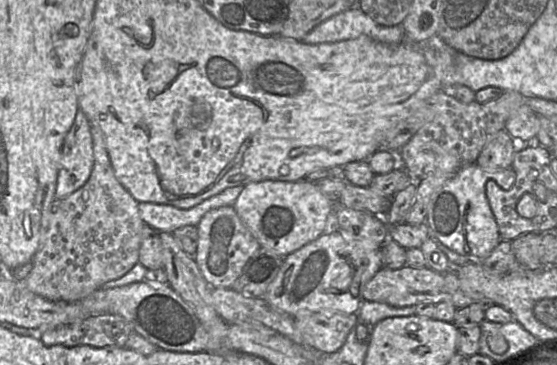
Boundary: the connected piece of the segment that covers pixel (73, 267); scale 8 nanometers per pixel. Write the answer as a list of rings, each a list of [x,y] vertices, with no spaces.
[[[91,127],[94,165],[86,183],[62,199],[55,199],[51,211],[44,214],[38,250],[28,276],[22,281],[24,287],[37,296],[48,300],[76,302],[100,289],[109,281],[118,279],[130,271],[139,260],[139,248],[145,228],[139,212],[139,202],[115,177],[101,130]]]

